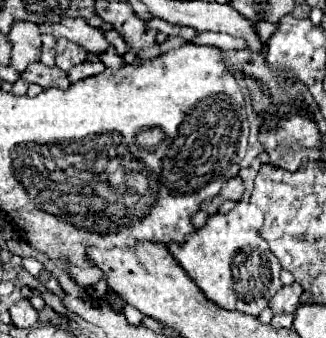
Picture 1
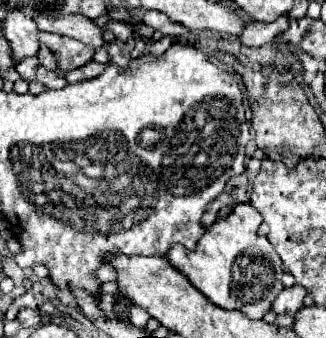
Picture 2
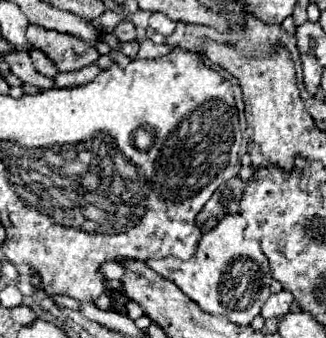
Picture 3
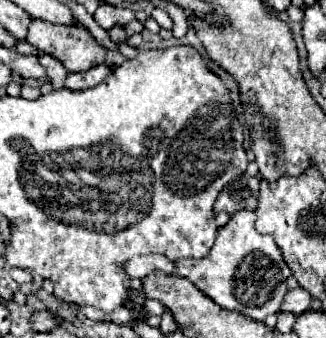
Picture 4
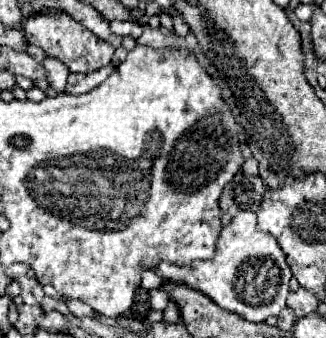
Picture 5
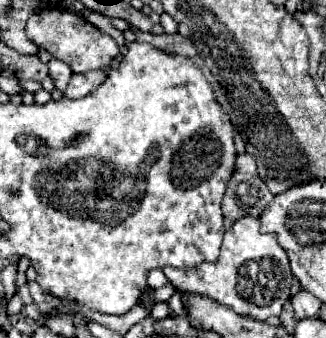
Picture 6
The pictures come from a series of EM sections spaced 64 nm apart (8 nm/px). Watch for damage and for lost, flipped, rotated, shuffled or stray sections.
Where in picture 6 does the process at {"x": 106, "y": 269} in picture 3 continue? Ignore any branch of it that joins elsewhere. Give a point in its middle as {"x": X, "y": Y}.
{"x": 252, "y": 277}

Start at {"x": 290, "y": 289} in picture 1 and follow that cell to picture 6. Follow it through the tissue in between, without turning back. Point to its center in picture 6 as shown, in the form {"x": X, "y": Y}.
{"x": 306, "y": 306}

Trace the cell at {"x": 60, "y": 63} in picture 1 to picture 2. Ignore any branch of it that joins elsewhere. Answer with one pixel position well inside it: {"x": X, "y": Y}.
{"x": 71, "y": 54}

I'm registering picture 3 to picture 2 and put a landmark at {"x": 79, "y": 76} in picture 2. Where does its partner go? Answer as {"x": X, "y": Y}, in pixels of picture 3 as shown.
{"x": 72, "y": 78}

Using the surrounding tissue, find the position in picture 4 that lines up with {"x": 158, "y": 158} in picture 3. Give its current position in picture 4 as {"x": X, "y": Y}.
{"x": 166, "y": 155}

